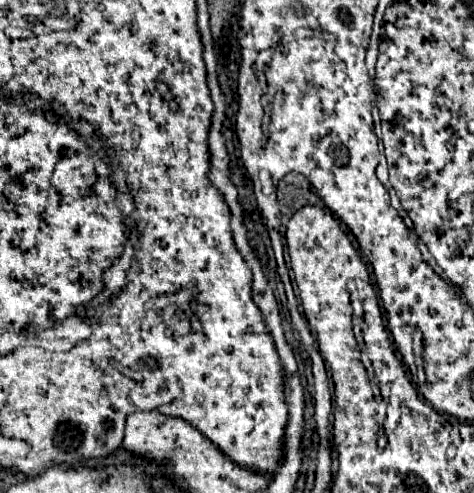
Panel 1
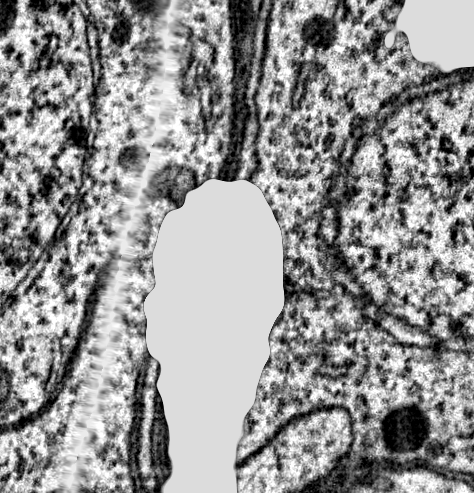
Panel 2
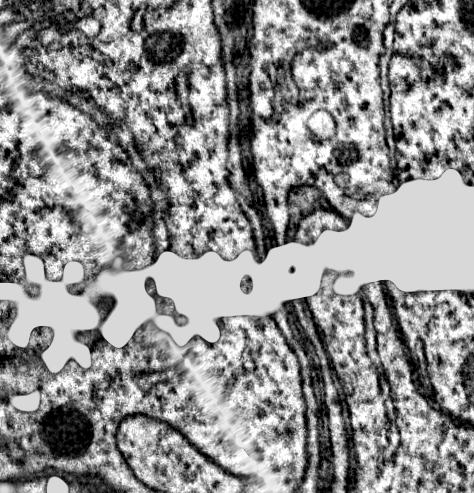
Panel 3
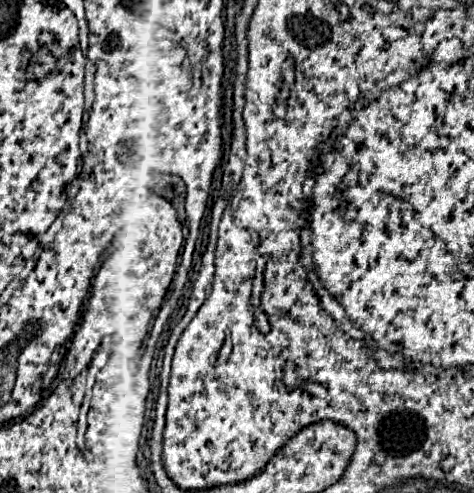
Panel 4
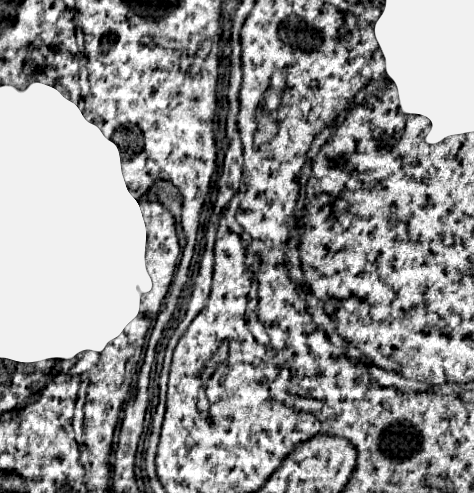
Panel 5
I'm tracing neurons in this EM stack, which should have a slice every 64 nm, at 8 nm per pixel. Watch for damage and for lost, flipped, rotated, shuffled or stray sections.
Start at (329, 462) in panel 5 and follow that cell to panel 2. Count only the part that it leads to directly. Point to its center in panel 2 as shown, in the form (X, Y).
(307, 450)

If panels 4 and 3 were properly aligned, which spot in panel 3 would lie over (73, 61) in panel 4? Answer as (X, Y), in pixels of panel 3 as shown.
(404, 61)

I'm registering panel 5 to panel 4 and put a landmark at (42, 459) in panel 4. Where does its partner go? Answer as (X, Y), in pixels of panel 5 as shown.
(42, 452)

